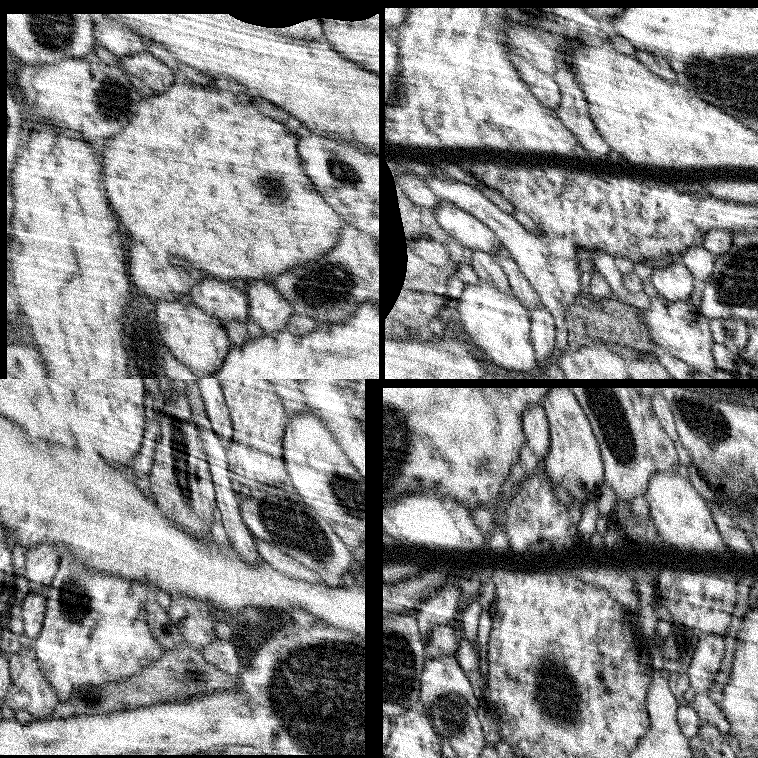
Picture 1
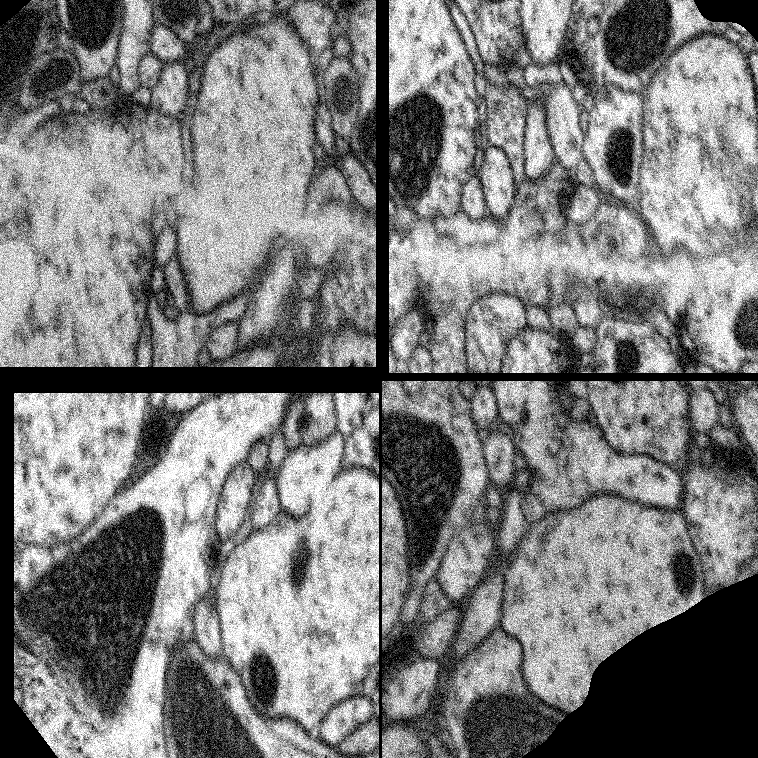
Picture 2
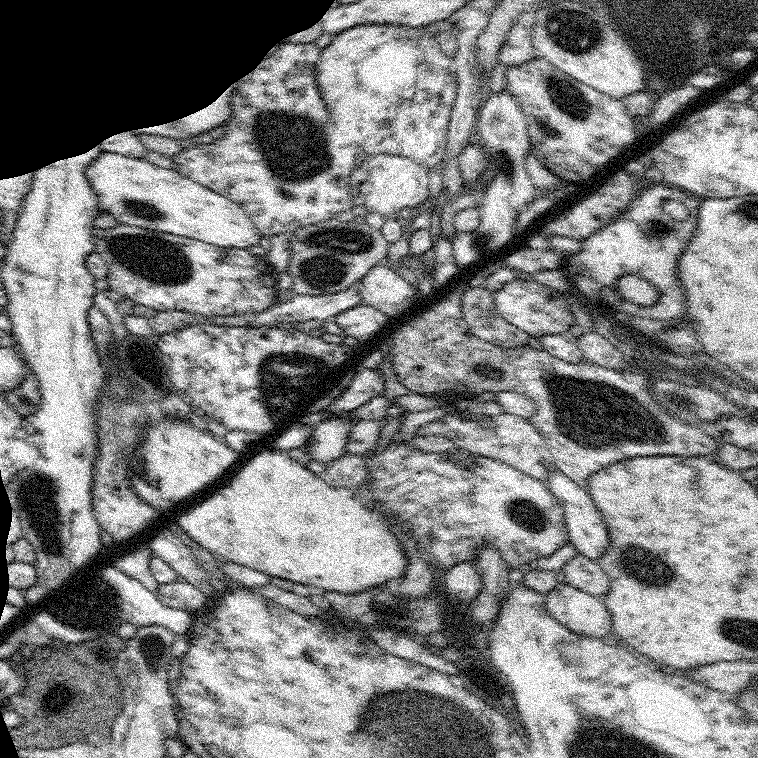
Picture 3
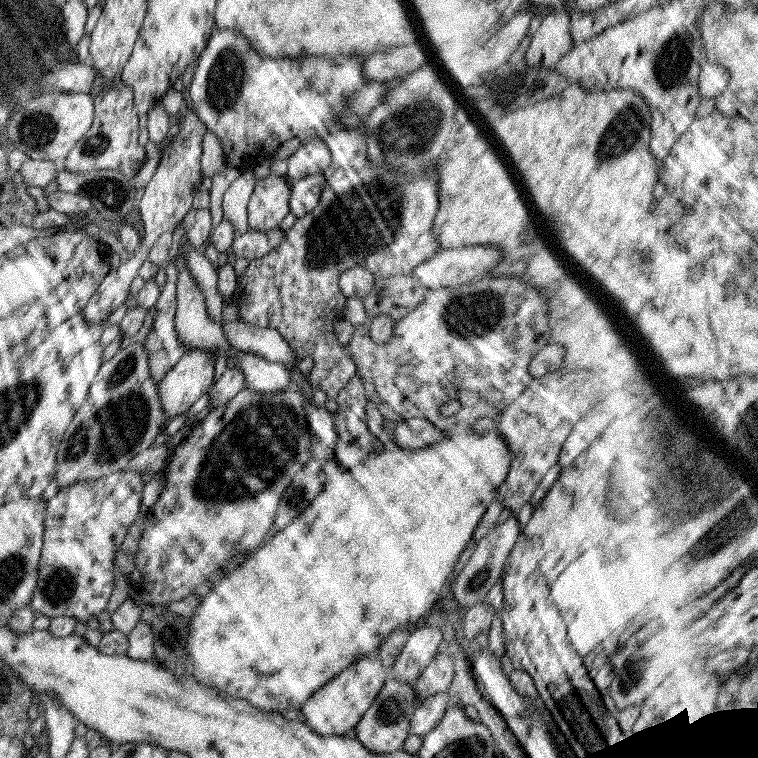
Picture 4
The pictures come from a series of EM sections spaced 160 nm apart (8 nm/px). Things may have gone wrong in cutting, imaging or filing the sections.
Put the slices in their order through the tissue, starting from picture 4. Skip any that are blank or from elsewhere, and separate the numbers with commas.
4, 3, 2, 1

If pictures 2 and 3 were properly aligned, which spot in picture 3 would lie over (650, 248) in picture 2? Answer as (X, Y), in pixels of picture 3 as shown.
(458, 182)

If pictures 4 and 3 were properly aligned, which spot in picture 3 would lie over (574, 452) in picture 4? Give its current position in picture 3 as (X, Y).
(376, 640)

